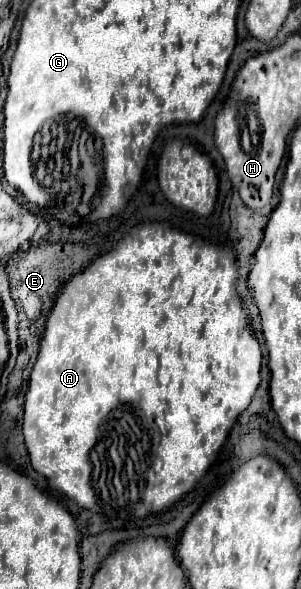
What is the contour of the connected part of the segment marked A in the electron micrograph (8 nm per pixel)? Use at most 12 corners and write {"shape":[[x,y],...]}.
{"shape":[[229,244],[67,280],[31,464],[107,518],[197,484],[261,382]]}

